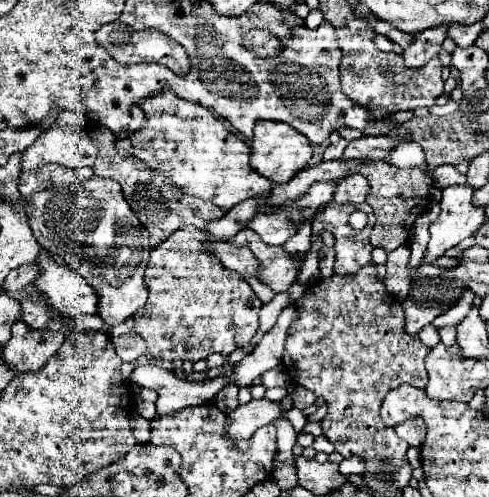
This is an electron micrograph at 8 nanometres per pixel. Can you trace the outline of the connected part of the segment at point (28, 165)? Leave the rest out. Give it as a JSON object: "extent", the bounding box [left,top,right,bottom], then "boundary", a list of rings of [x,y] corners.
{"extent":[22,128,98,170],"boundary":[[[70,128],[44,130],[38,140],[22,154],[22,170],[36,170],[42,164],[56,162],[70,168],[94,166],[98,156],[96,140],[90,136],[90,128],[78,132]]]}

